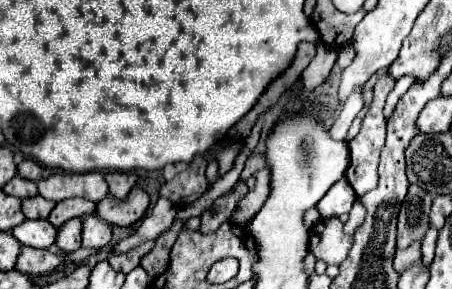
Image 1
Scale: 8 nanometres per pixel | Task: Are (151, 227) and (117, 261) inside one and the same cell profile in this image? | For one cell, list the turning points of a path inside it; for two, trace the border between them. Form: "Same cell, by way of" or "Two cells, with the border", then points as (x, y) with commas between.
Two cells, with the border (112, 250), (115, 253), (128, 252), (128, 250), (132, 250), (132, 248), (148, 240), (156, 239)

